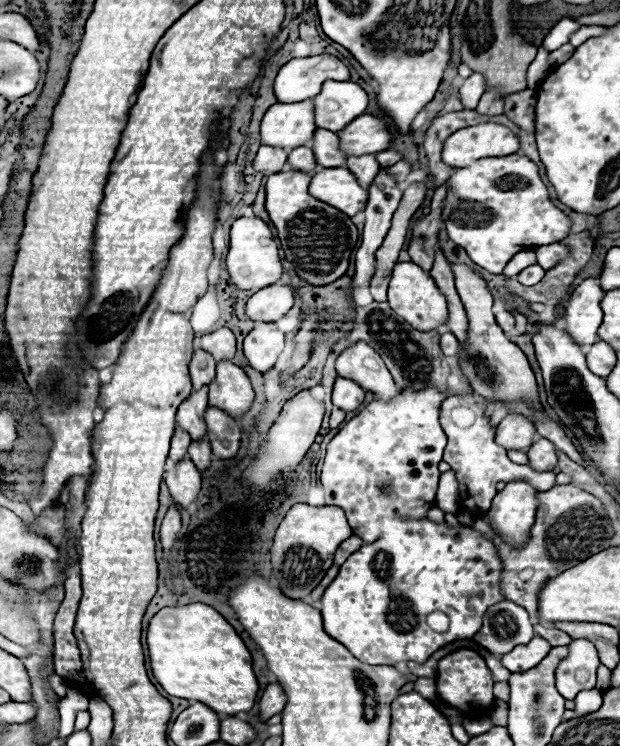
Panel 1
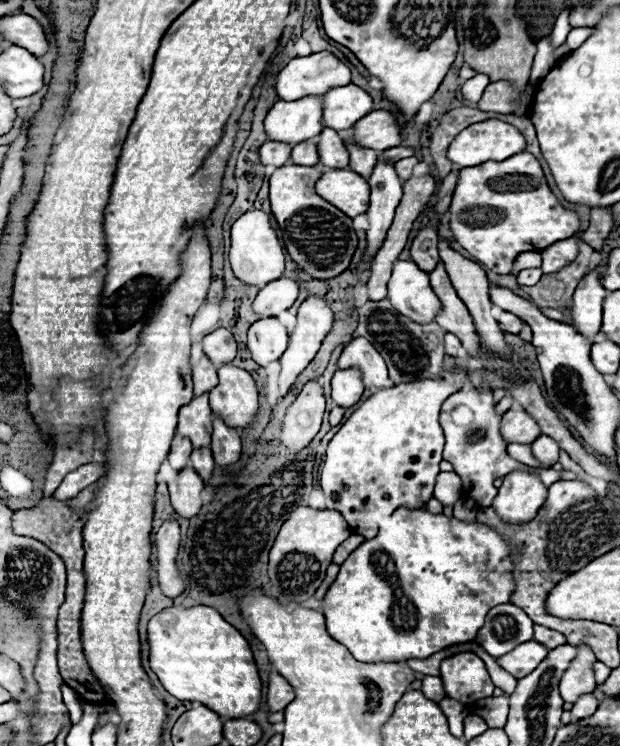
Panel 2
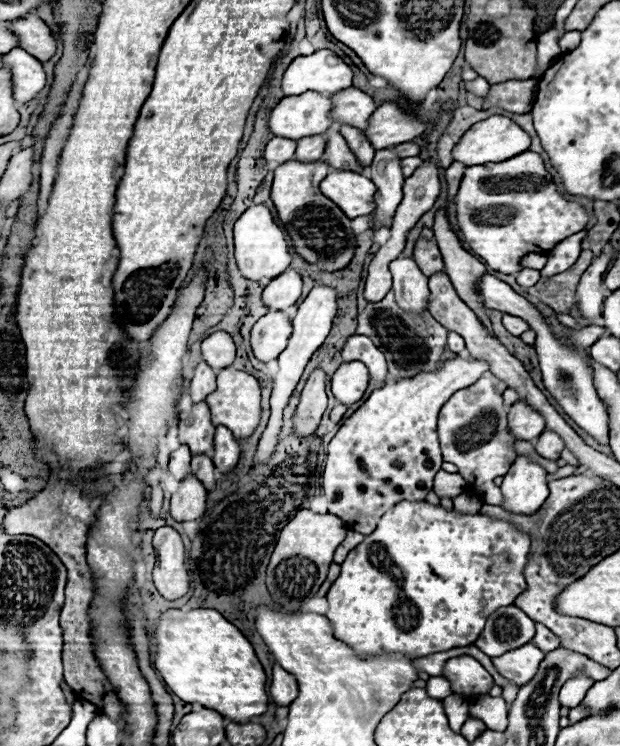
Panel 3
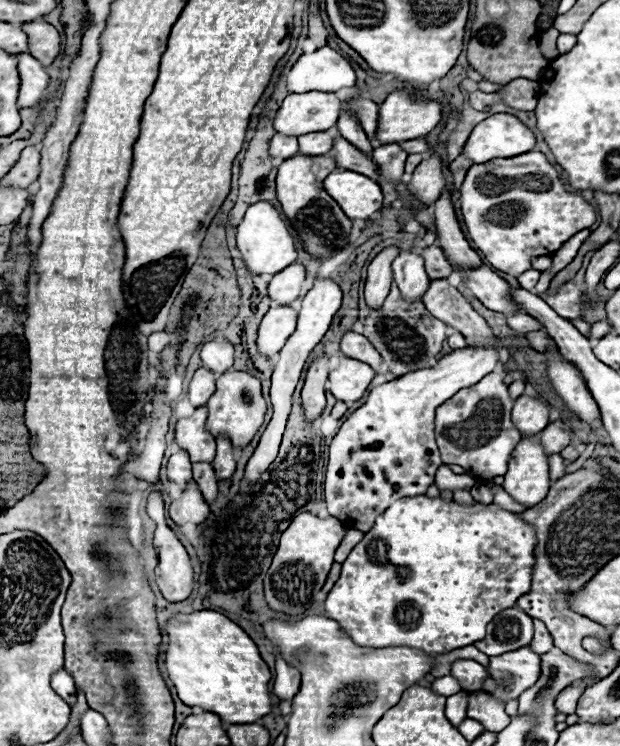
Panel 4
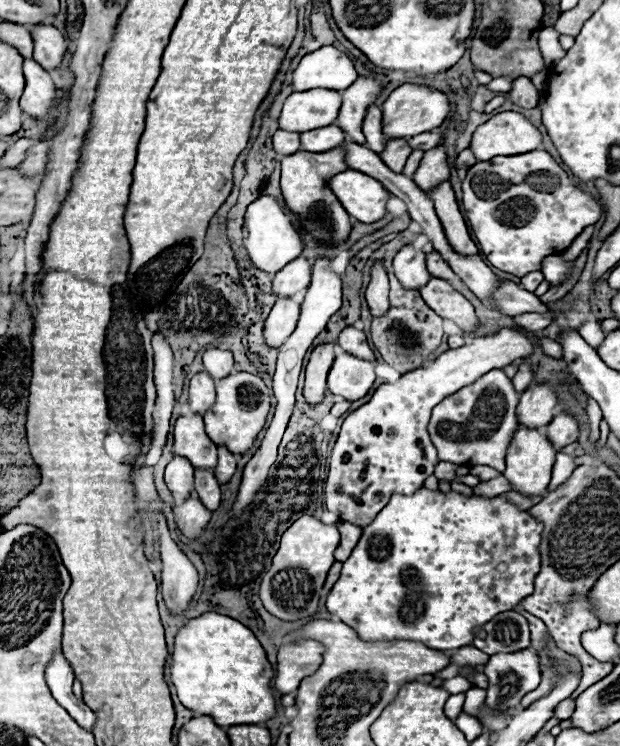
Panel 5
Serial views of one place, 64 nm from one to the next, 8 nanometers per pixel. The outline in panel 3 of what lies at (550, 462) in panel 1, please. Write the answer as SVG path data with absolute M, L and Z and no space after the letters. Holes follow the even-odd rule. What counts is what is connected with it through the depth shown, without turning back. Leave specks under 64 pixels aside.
M544 430L538 440L536 440L536 452L542 458L550 458L550 460L558 460L560 452L564 450L564 440L560 440L560 436L552 430Z

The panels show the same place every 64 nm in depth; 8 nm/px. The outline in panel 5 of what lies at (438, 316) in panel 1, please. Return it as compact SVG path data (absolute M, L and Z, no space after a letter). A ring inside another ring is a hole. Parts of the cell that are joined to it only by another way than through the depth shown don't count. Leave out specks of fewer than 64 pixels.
M406 244L404 248L400 248L392 268L404 288L420 290L430 276L426 270L426 254L422 250L416 250L414 244Z

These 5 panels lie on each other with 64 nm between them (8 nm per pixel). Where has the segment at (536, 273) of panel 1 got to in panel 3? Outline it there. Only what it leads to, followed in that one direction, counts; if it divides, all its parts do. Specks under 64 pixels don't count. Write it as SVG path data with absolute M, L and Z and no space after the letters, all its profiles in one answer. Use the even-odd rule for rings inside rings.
M530 268L522 270L522 272L516 276L516 280L518 280L518 284L520 284L522 288L530 288L530 286L534 286L534 284L538 282L538 278L540 278L540 272L530 270Z

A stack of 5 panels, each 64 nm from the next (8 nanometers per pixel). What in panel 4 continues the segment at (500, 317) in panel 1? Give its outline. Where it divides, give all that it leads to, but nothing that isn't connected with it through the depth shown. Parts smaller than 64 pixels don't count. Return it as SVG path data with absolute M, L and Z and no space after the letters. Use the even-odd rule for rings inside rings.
M512 314L512 316L508 316L508 326L518 334L528 334L528 332L544 328L544 324L538 318L530 316L530 314Z

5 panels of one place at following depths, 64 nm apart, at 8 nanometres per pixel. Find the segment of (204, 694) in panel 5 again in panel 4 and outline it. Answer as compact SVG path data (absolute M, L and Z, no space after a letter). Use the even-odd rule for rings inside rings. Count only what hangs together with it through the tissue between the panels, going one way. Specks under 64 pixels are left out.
M214 610L178 614L168 622L168 650L164 666L168 678L186 706L200 706L214 712L226 724L256 722L272 712L268 682L272 678L268 664L262 660L254 640L230 618Z

